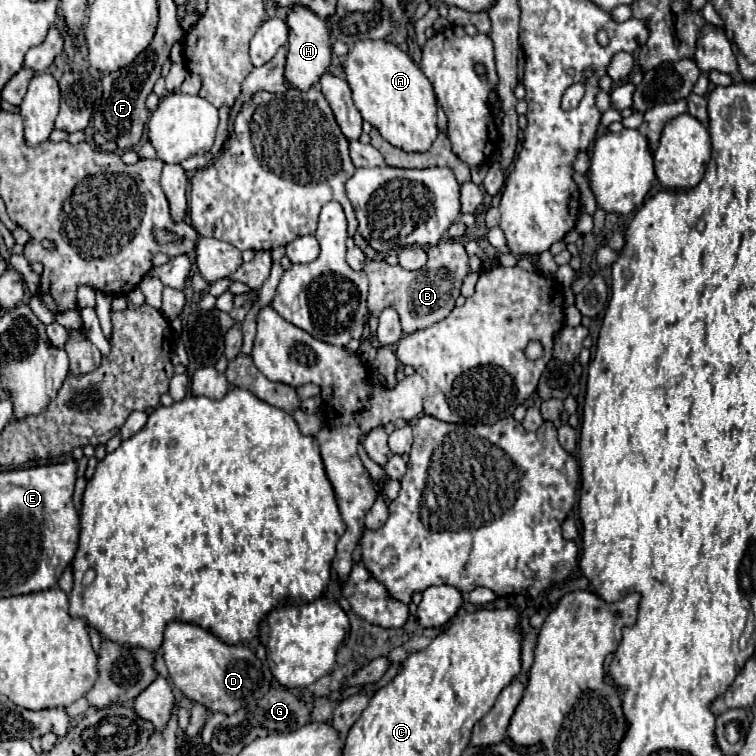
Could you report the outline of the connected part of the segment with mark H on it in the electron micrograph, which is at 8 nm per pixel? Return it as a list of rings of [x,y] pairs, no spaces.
[[[296,4],[286,18],[286,24],[290,28],[288,32],[288,58],[286,58],[286,80],[290,86],[300,88],[300,90],[308,90],[312,84],[318,82],[318,78],[326,72],[326,68],[330,66],[330,56],[332,56],[332,48],[330,48],[330,32],[326,28],[326,22],[314,14],[310,8]]]

